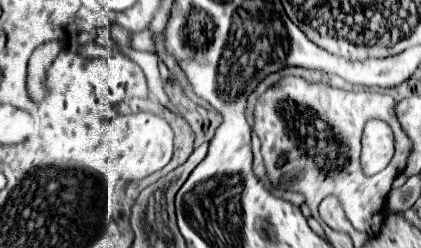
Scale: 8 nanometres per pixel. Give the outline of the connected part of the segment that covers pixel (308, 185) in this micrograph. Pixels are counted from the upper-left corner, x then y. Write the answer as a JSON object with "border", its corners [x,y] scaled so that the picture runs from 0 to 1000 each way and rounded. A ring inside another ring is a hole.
{"border":[[[703,306],[670,315],[613,395],[603,444],[603,532],[622,573],[622,637],[646,750],[713,774],[755,895],[760,806],[793,782],[846,927],[903,935],[903,911],[912,903],[912,815],[931,758],[926,742],[945,702],[941,637],[955,637],[960,532],[941,484],[936,419],[941,403],[931,387],[884,363],[831,371],[774,339],[727,331]],[[884,476],[922,492],[941,556],[941,621],[907,694],[869,710],[855,669],[855,548],[865,500]],[[665,621],[679,621],[684,645],[670,677],[656,677]]]}

